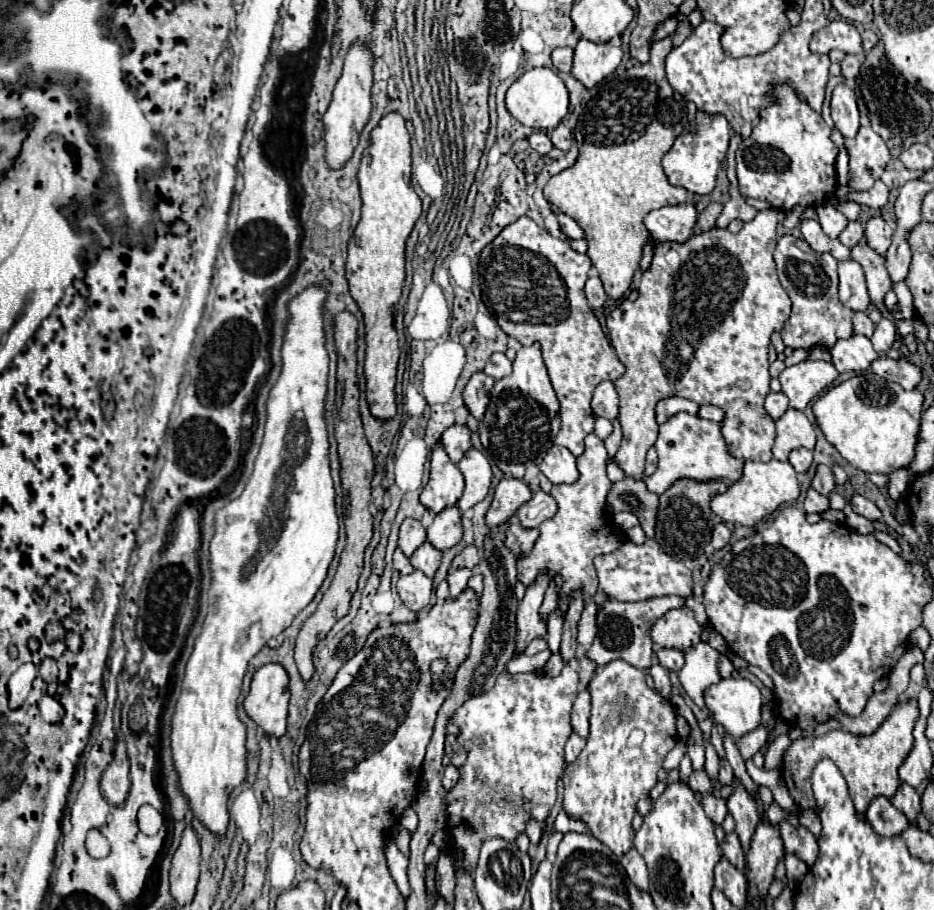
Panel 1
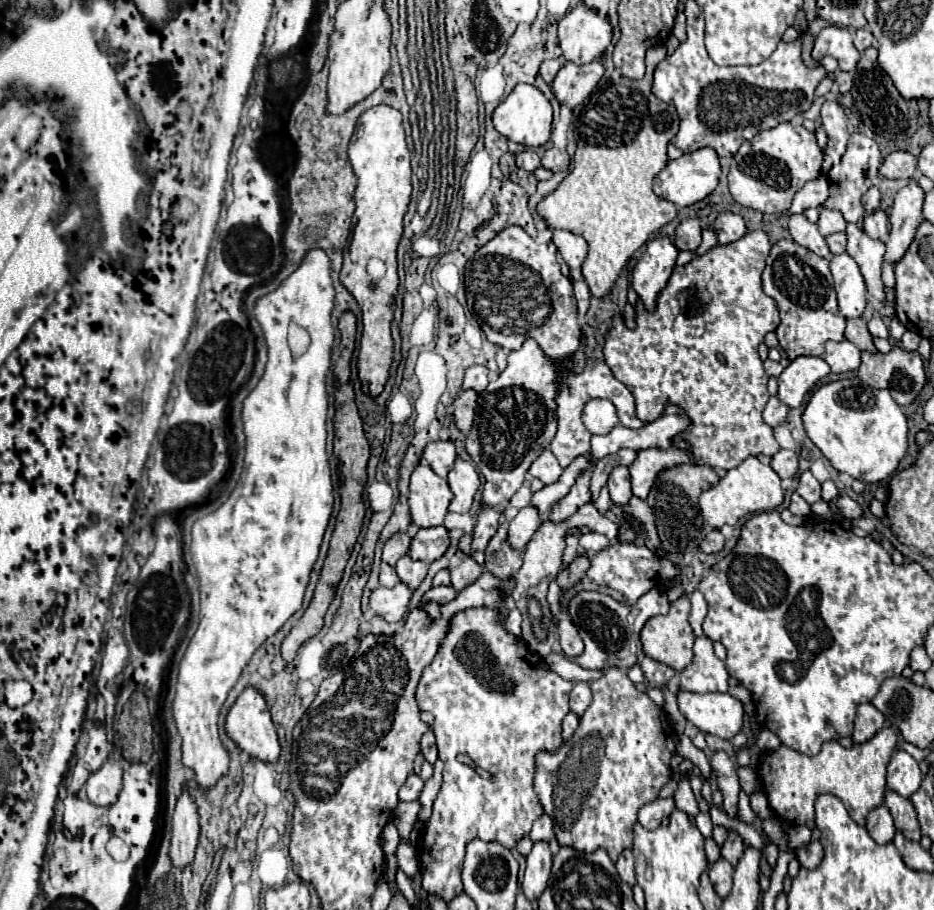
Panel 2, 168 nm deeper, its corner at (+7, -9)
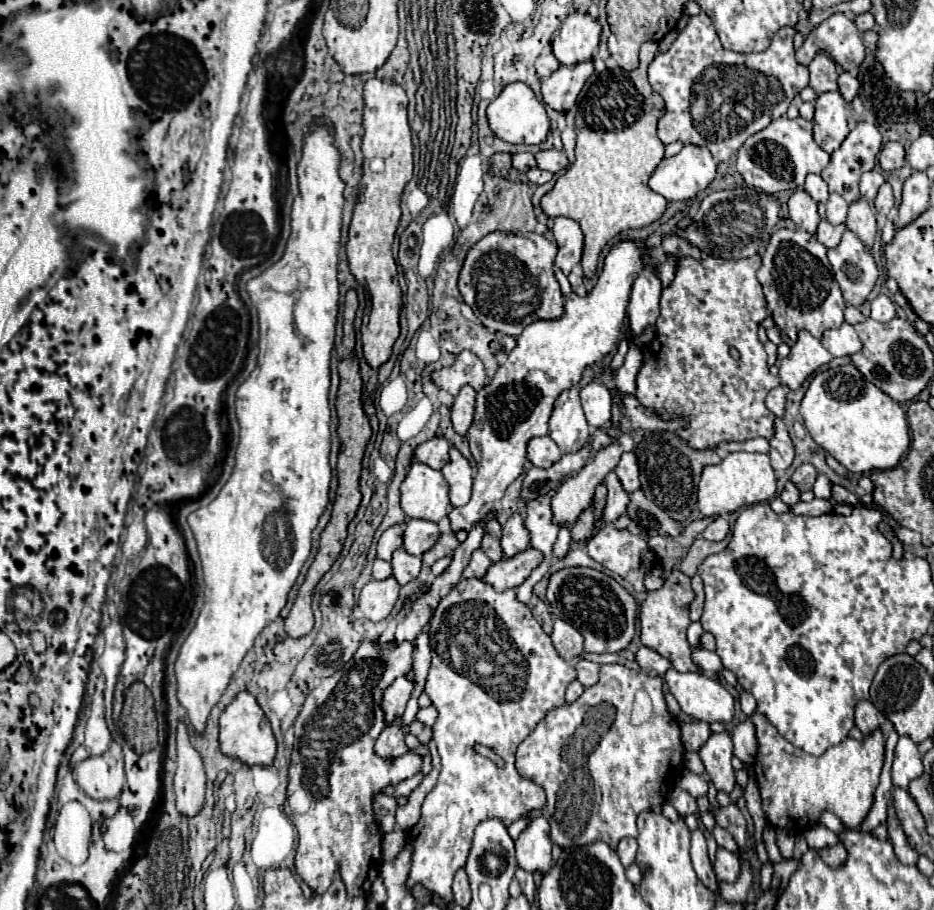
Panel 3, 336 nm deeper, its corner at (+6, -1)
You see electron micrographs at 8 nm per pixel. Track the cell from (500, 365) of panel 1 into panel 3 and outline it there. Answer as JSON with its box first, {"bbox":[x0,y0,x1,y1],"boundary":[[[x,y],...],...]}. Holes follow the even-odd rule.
{"bbox":[432,351,486,395],"boundary":[[[462,351],[452,367],[432,373],[432,379],[440,389],[458,395],[462,385],[472,385],[476,391],[480,391],[486,385],[486,371],[482,361],[474,353]]]}

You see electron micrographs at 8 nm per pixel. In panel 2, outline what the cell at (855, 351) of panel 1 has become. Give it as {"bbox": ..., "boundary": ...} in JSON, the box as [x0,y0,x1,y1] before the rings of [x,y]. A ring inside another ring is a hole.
{"bbox":[825,341,861,373],"boundary":[[[827,341],[825,345],[825,361],[829,363],[833,373],[855,371],[861,363],[861,351],[851,341]]]}

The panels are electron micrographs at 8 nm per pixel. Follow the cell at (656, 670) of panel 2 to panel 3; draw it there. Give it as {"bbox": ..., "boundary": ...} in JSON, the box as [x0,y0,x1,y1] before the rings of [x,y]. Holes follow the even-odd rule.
{"bbox":[636,645,672,677],"boundary":[[[644,645],[636,653],[636,663],[640,665],[642,673],[646,673],[650,677],[664,677],[664,673],[672,667],[672,663],[668,659],[664,659],[662,655],[658,655],[656,651],[652,651]]]}

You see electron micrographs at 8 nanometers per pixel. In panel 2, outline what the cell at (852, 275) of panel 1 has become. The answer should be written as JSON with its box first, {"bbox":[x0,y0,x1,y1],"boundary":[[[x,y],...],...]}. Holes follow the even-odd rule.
{"bbox":[831,253,867,319],"boundary":[[[847,253],[831,257],[831,275],[835,279],[841,315],[847,319],[861,317],[867,305],[867,287],[855,259]]]}

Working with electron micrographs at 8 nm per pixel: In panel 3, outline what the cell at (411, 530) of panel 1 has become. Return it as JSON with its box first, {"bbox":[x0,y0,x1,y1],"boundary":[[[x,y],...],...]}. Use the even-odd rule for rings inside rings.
{"bbox":[378,525,404,561],"boundary":[[[394,525],[386,529],[378,541],[378,557],[390,561],[392,553],[402,547],[402,535],[404,535],[404,525]]]}

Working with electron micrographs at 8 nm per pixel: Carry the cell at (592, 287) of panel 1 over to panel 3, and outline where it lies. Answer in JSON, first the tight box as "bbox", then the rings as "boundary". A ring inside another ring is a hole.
{"bbox":[568,267,586,297],"boundary":[[[576,267],[570,275],[568,275],[568,281],[570,281],[570,285],[572,285],[572,291],[576,293],[576,295],[580,295],[580,297],[584,297],[586,295],[586,287],[584,287],[584,275],[582,275],[582,269],[580,267]]]}

